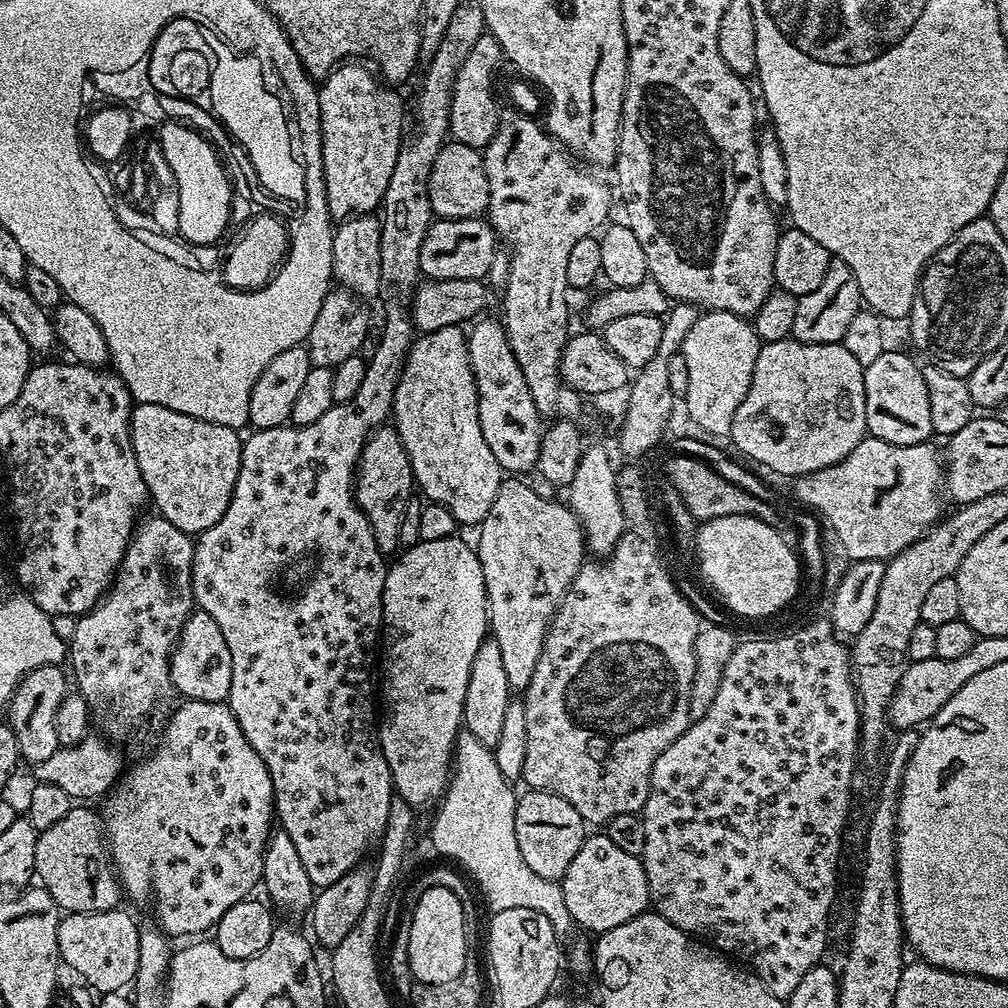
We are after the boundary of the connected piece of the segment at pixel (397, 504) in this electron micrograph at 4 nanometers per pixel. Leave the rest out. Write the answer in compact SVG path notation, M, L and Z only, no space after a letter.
M395 427L377 428L364 443L356 470L354 491L357 504L368 516L370 530L374 530L374 542L378 550L385 554L395 553L400 548L399 530L403 512L406 510L408 500L414 496L410 458L406 454L406 446L402 446L402 438L396 433Z

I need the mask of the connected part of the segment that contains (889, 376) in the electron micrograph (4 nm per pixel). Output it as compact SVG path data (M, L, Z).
M885 350L864 369L866 422L871 435L898 446L923 444L933 435L930 398L921 365L904 352Z

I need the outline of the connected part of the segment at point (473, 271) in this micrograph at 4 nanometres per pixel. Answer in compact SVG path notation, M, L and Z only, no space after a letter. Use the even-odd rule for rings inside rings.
M462 218L461 220L433 219L420 251L420 270L427 279L449 280L450 278L487 277L490 262L498 249L498 237L491 223L484 218Z

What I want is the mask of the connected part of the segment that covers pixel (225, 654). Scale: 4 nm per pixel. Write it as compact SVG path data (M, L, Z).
M193 611L190 619L184 623L184 629L180 631L180 640L172 649L170 678L173 689L179 695L181 692L184 700L223 704L230 694L231 677L230 649L226 647L226 638L222 638L222 630L218 630L218 622L214 622L210 614Z

